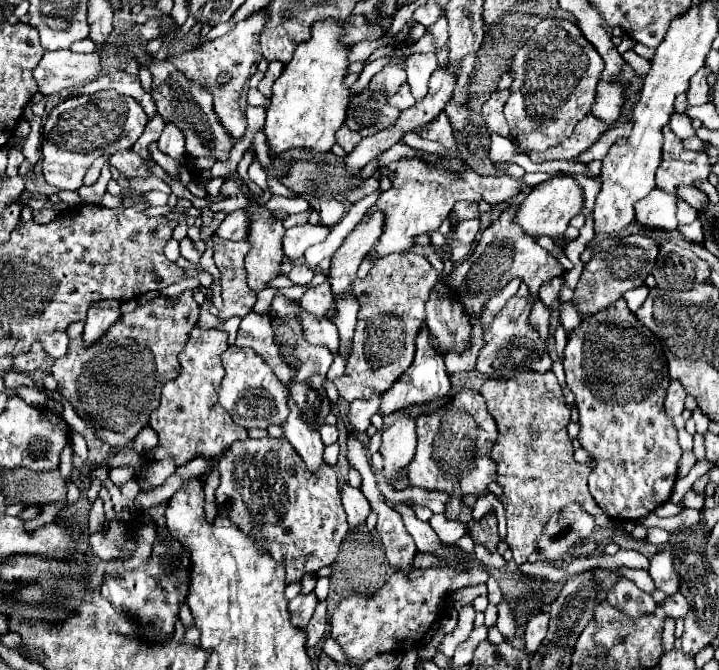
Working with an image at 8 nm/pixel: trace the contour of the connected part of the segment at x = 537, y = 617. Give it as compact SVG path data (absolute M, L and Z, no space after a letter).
M538 610L536 614L530 616L528 624L526 624L526 634L524 634L524 644L526 650L532 654L534 650L538 650L538 646L542 644L542 640L546 638L546 630L548 630L548 620L550 614L546 610Z

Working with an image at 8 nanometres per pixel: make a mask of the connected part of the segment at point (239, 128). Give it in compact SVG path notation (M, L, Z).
M266 8L254 12L244 22L238 22L236 28L212 42L206 42L200 50L184 52L180 56L170 56L168 60L178 66L190 80L204 84L214 100L214 110L222 118L222 124L230 134L234 134L234 140L240 140L246 130L246 98L248 98L248 80L258 70L258 62L262 60L260 50L260 32L270 22L270 14Z

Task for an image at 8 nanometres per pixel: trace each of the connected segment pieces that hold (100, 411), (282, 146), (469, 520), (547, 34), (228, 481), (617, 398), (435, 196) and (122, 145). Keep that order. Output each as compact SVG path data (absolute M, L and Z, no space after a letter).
M192 290L182 292L176 302L160 296L118 318L102 342L86 348L80 338L72 340L68 354L54 362L52 376L58 380L60 394L110 448L130 446L148 424L150 414L158 408L162 386L178 378L182 370L180 352L198 322L198 314L200 306L192 300Z
M326 18L326 20L318 20L318 22L314 22L314 26L312 26L312 34L310 34L310 40L306 40L306 42L298 44L298 48L296 48L296 52L294 52L294 58L292 58L292 60L284 66L282 76L274 82L272 106L266 110L266 124L264 124L268 144L270 144L270 150L272 150L274 154L280 154L280 152L284 152L284 150L288 150L288 148L300 148L300 146L302 146L302 148L312 148L312 150L318 150L318 152L328 152L328 150L336 144L334 134L336 134L336 130L344 124L344 118L346 118L346 108L348 108L348 100L350 100L350 88L344 84L344 80L346 80L346 76L348 76L348 68L350 68L350 60L348 60L348 56L350 56L352 46L348 46L348 44L344 44L344 42L342 42L344 34L346 34L346 30L344 30L342 22L338 22L336 18Z
M460 390L444 406L424 412L416 420L418 424L418 448L416 456L408 464L408 482L410 486L420 486L424 490L438 490L450 494L446 502L444 516L466 524L468 534L488 552L496 552L500 542L496 512L490 510L480 520L472 516L472 508L464 504L464 496L474 494L476 498L488 494L488 484L498 478L496 464L490 458L490 452L496 444L498 430L492 414L486 408L486 402L478 390Z
M548 18L536 26L534 34L514 54L510 70L514 82L504 106L510 132L522 152L542 152L564 142L578 120L590 112L604 62L572 20Z
M266 436L260 440L248 438L242 442L234 442L220 460L218 470L222 478L216 490L216 502L226 506L226 512L234 518L236 526L242 526L242 530L256 534L256 538L266 542L262 550L270 550L272 558L276 560L286 560L288 584L300 580L304 572L316 574L322 566L336 560L338 546L348 532L348 522L340 502L336 472L332 468L322 470L322 474L310 474L310 470L306 470L306 464L302 462L302 458L298 458L294 446L286 438Z
M620 298L618 302L614 302L612 306L608 306L606 310L600 310L598 314L590 314L584 318L582 326L578 326L576 330L572 330L568 334L568 344L564 350L564 372L566 372L566 382L568 388L572 390L572 394L576 396L576 408L578 408L578 416L580 416L580 444L582 448L592 454L596 467L588 477L588 488L590 494L594 496L594 500L598 502L598 506L602 506L602 510L610 516L610 518L618 518L618 520L638 520L648 516L656 506L664 504L670 498L670 492L674 488L676 482L676 472L678 472L678 462L682 456L682 448L678 444L678 430L674 426L674 422L666 416L664 412L664 396L666 396L666 388L670 384L670 376L668 376L668 366L666 366L666 358L664 352L660 348L660 340L630 312L628 304L624 298Z
M418 158L400 160L396 172L390 174L390 180L392 180L392 188L386 190L362 218L362 222L366 222L370 214L384 212L384 232L378 238L376 246L366 256L372 264L392 252L398 254L408 252L408 248L414 246L414 238L418 234L432 234L442 224L442 220L450 214L450 208L458 200L486 200L488 204L496 204L496 202L508 202L514 194L520 192L518 182L506 174L482 178L474 170L466 170L460 174L458 182L452 182L442 172L440 166L426 168L426 162L420 162Z
M98 92L98 94L78 94L64 98L50 112L44 124L44 142L42 142L42 172L48 184L60 190L76 190L82 186L86 170L94 164L98 156L112 156L116 152L130 150L140 138L148 116L142 106L128 96L116 92Z

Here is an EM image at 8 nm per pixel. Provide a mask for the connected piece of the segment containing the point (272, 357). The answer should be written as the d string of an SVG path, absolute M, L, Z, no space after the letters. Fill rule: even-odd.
M250 312L246 318L242 318L238 336L236 336L236 346L246 346L252 348L264 362L274 370L274 374L288 384L290 382L290 368L282 360L278 346L274 344L274 334L270 328L270 316L268 314L258 314Z

